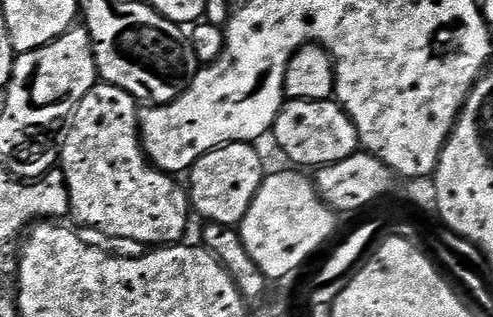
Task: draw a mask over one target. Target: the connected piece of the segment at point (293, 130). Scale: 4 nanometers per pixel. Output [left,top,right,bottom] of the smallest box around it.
[271,98,361,170]

